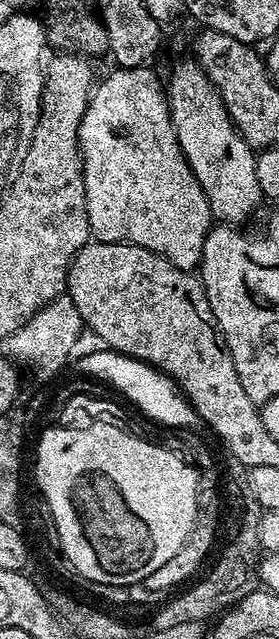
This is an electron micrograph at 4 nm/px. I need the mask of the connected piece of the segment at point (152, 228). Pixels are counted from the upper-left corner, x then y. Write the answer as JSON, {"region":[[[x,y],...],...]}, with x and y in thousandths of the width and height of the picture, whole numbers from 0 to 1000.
{"region":[[[530,102],[405,106],[405,111],[366,128],[358,124],[337,133],[312,169],[297,175],[297,188],[283,194],[283,207],[276,208],[276,224],[290,233],[290,261],[297,263],[319,365],[351,379],[462,379],[477,385],[527,388],[541,394],[584,401],[613,413],[627,413],[627,419],[692,426],[717,418],[728,382],[742,376],[771,343],[763,333],[749,329],[742,307],[728,300],[728,294],[713,294],[713,282],[699,282],[699,275],[634,224],[634,208],[620,205],[620,189],[606,180],[606,155],[595,136],[584,133],[581,117],[573,122],[556,111],[534,108]]]}

